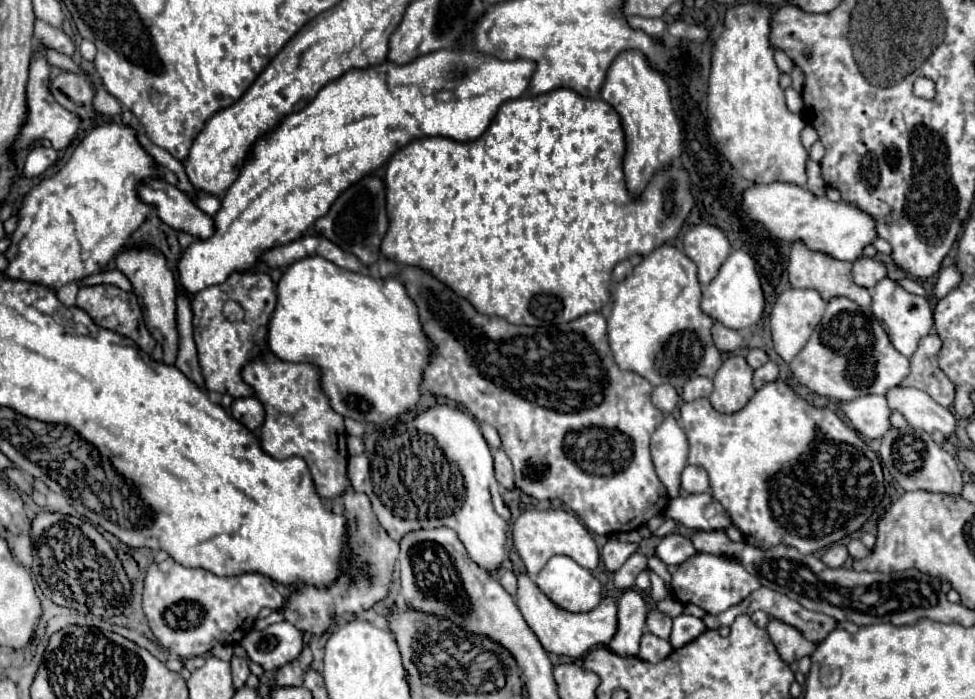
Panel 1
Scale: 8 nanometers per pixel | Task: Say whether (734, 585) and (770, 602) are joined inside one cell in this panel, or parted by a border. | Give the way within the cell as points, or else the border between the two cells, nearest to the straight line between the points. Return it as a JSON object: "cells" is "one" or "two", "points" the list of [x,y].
{"cells":"two","points":[[707,614],[718,615],[718,613],[726,612],[726,609],[738,605],[746,597],[749,597],[750,593],[757,591],[761,586]]}

